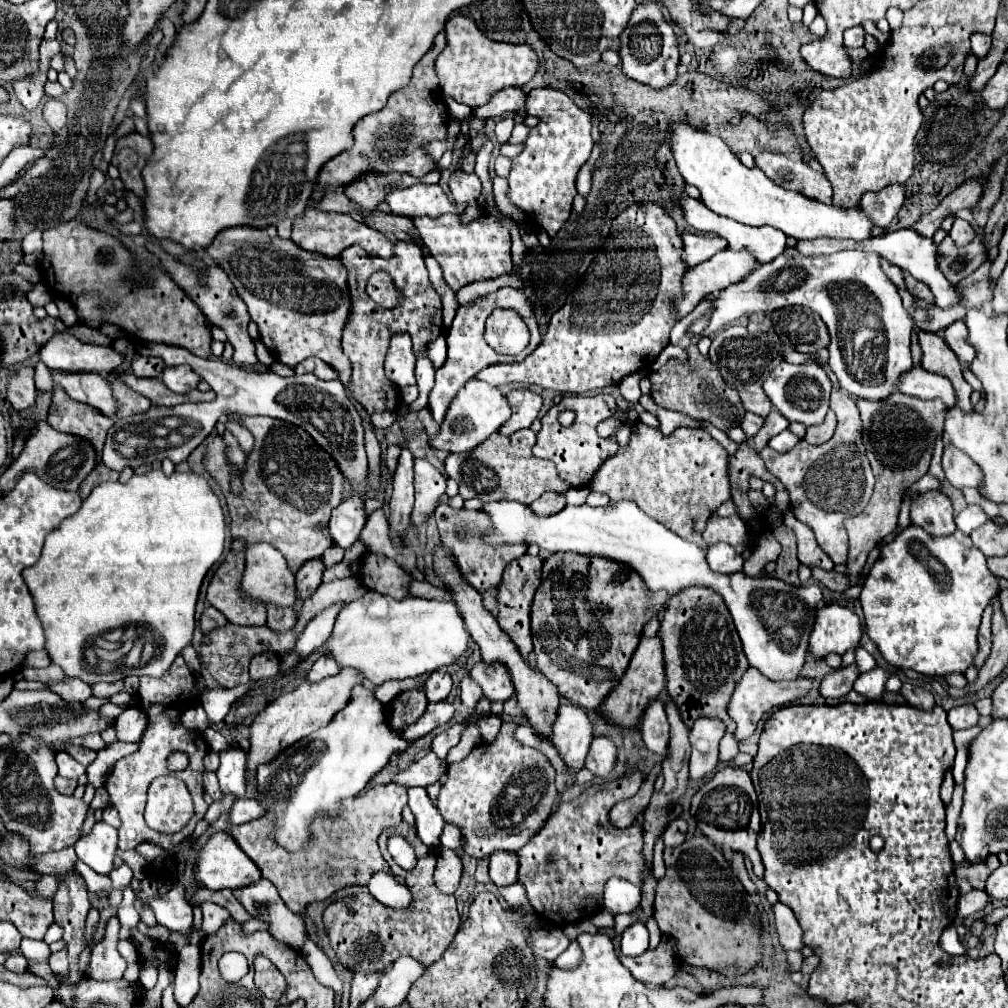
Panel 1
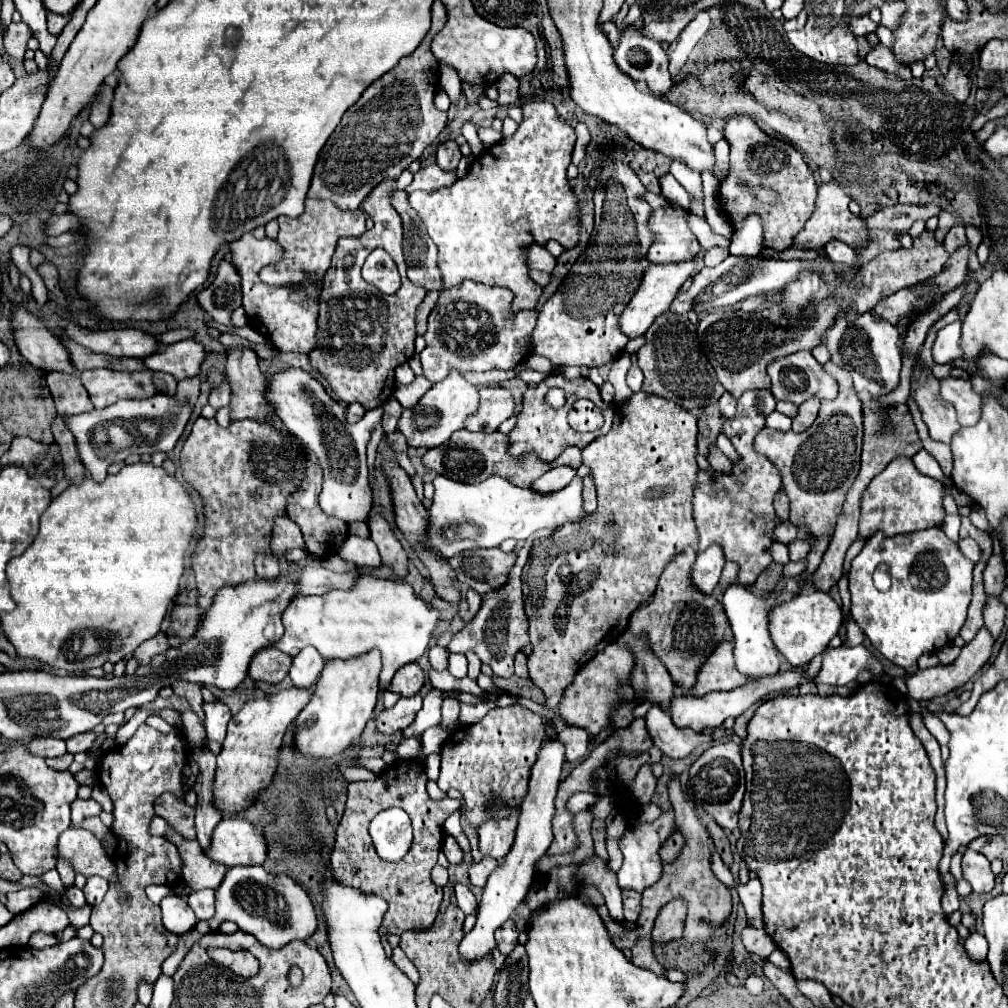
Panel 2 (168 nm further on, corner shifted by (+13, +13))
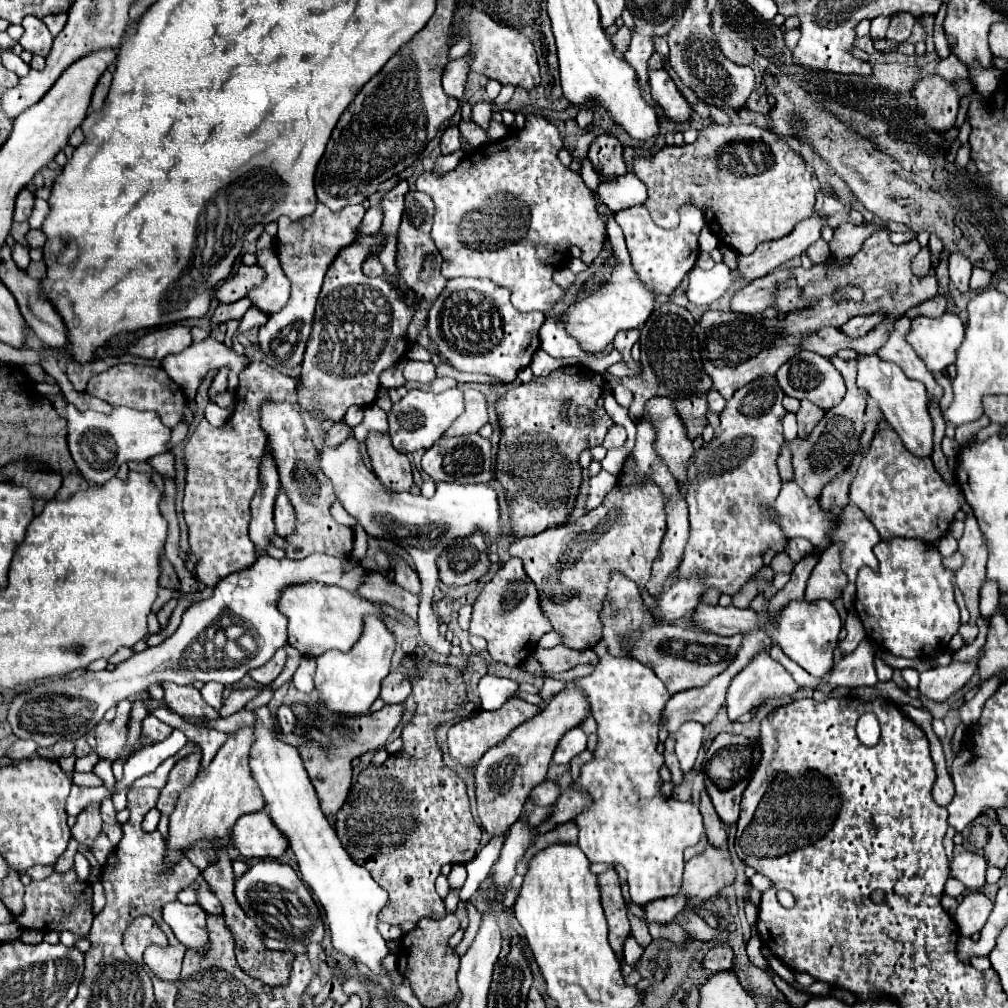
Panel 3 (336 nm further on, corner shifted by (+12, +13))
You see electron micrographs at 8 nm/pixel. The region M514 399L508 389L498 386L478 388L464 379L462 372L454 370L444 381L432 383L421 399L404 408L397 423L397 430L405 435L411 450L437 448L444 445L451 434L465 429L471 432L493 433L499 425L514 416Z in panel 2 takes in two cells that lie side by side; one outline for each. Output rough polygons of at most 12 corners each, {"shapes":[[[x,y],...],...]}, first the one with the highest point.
{"shapes":[[[454,370],[404,408],[397,430],[411,450],[437,448],[479,405]],[[478,388],[477,410],[466,431],[493,433],[514,416],[512,393]]]}

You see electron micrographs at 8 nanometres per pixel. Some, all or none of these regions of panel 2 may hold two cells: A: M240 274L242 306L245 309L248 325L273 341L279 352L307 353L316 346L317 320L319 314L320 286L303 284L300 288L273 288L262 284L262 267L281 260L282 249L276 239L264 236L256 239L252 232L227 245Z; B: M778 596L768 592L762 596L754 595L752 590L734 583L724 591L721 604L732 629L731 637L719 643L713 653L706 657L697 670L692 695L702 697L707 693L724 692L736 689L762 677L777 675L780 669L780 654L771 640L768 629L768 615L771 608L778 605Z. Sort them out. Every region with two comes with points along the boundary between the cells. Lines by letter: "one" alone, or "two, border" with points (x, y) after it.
A: one
B: two, border (732, 639), (735, 667), (750, 679)

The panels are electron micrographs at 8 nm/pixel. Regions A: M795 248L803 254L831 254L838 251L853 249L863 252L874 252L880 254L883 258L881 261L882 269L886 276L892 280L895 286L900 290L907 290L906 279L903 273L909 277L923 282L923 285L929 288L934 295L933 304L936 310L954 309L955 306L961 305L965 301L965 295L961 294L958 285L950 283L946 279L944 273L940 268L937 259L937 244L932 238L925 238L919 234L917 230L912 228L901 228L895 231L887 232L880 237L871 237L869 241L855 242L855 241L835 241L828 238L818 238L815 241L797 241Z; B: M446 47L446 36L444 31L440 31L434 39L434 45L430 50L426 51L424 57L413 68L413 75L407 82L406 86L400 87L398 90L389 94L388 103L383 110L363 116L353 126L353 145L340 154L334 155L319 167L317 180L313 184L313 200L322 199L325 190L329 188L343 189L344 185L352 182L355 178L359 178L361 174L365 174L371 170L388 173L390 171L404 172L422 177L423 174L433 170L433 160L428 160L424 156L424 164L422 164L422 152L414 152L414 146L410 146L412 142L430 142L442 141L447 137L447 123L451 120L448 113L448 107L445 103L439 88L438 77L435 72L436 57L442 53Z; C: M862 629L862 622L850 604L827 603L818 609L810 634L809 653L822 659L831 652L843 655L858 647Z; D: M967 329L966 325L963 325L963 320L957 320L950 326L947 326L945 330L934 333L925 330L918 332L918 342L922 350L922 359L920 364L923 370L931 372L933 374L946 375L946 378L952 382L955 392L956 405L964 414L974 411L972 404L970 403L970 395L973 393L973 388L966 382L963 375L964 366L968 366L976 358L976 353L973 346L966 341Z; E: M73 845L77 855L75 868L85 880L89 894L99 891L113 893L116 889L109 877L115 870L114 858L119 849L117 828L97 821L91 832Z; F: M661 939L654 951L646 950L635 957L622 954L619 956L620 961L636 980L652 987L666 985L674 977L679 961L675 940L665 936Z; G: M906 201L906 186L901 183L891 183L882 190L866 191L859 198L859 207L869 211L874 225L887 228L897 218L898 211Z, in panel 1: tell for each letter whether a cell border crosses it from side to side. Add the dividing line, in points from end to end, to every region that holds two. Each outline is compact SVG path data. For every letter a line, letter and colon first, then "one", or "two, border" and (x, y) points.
A: two, border (883, 259), (885, 258), (903, 272)
B: one
C: one
D: two, border (940, 332), (943, 341), (964, 365)
E: two, border (77, 859), (79, 858), (94, 871), (108, 877)
F: one
G: one

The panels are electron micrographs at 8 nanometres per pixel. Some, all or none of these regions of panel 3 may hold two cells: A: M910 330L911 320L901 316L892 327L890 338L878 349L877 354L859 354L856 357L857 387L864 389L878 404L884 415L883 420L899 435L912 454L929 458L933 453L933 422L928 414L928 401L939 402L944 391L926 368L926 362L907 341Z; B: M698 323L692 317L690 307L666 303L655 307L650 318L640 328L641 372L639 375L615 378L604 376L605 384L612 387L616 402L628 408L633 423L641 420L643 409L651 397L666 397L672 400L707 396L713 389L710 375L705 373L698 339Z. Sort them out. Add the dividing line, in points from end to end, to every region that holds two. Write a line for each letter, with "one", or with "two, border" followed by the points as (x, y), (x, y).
A: two, border (876, 354), (884, 360), (893, 361), (910, 378), (919, 381), (925, 387), (929, 400)
B: two, border (611, 386), (619, 381), (629, 390), (633, 398), (628, 408)

